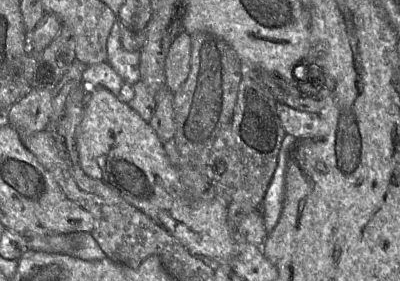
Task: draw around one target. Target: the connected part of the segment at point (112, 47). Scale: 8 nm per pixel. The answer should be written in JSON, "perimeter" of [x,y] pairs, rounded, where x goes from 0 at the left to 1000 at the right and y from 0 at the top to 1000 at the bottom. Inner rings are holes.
{"perimeter":[[[300,71],[283,85],[268,142],[268,221],[323,302],[350,285],[353,178],[325,185],[308,171],[300,146]]]}

